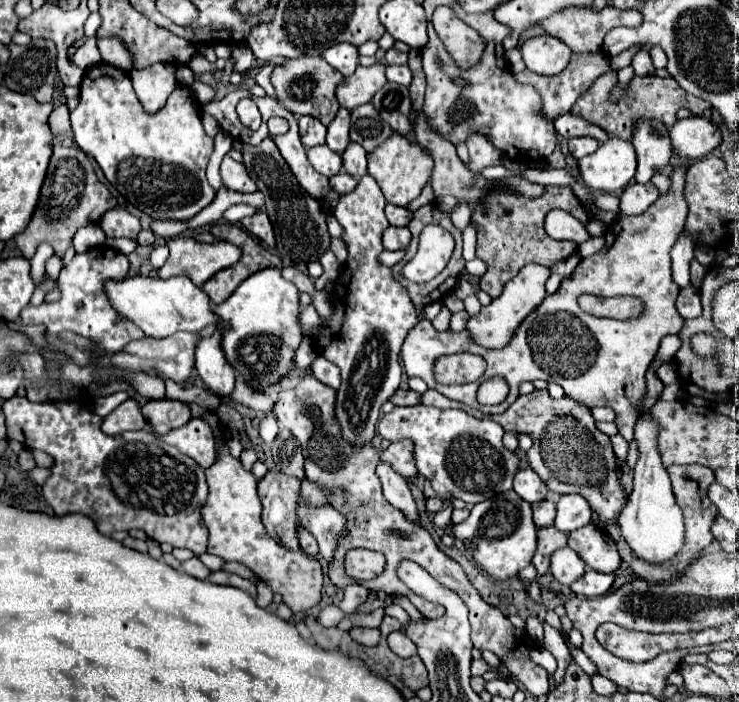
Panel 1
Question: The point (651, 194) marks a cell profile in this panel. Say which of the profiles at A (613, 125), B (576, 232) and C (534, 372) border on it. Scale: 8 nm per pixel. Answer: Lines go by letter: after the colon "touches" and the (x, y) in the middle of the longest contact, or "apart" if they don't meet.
A: apart
B: apart
C: touches (642, 212)

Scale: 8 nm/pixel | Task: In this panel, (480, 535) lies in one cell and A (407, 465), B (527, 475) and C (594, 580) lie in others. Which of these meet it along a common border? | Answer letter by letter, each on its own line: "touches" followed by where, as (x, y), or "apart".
A: apart
B: touches (521, 497)
C: apart

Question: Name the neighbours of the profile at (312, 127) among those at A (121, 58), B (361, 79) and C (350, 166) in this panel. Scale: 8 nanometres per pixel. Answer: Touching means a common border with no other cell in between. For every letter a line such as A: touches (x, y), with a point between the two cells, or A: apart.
A: apart
B: apart
C: apart

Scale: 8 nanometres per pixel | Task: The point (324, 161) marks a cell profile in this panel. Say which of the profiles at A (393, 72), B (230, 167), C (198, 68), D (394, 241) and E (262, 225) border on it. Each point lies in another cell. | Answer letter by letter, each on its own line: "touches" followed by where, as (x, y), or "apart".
A: apart
B: apart
C: apart
D: apart
E: apart

